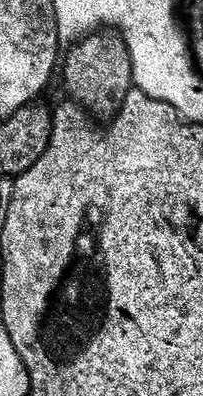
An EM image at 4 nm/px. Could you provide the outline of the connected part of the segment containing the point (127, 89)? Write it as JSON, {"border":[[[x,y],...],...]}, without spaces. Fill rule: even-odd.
{"border":[[[95,36],[93,42],[80,39],[68,52],[66,49],[61,60],[61,76],[62,72],[63,84],[71,95],[68,97],[74,103],[86,108],[88,113],[95,118],[114,117],[125,102],[125,98],[132,92],[135,83],[133,62],[127,55],[126,39],[116,44],[113,38],[102,40],[100,36]]]}

